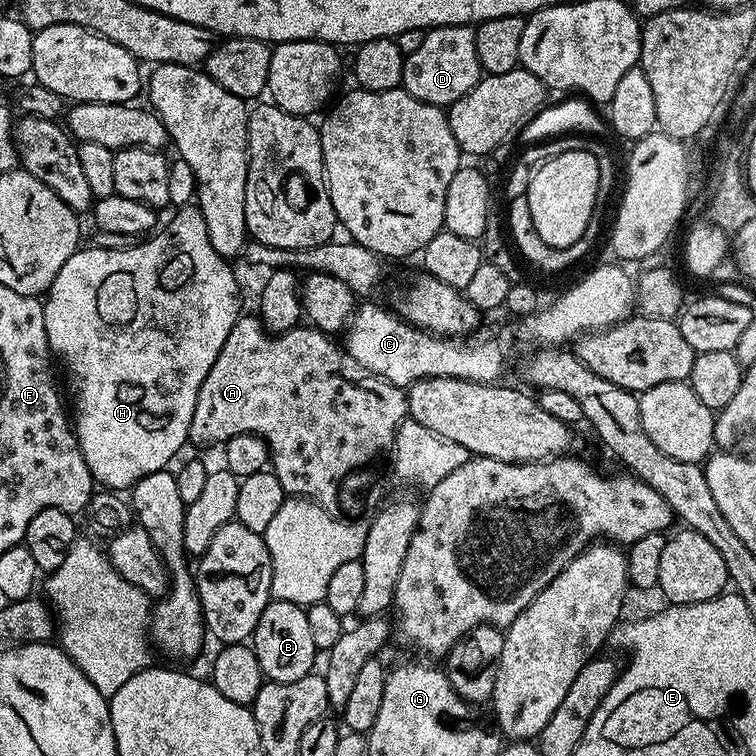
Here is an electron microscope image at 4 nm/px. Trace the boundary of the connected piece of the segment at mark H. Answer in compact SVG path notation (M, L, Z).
M191 203L177 207L173 212L176 213L173 214L172 221L164 229L161 227L153 231L147 239L136 243L133 248L106 250L95 246L81 247L68 259L66 266L58 270L58 278L54 278L42 300L46 338L52 348L52 355L57 361L61 360L68 371L68 388L72 391L70 404L74 409L74 431L76 440L80 443L82 458L86 458L86 466L90 466L93 481L108 490L128 490L146 474L165 471L169 467L168 463L179 454L180 447L189 443L190 418L194 418L194 402L198 402L198 390L202 390L202 382L206 382L210 366L214 366L218 354L222 354L226 337L230 335L230 330L234 330L234 322L242 315L233 265L211 245L206 218L202 218L199 207Z

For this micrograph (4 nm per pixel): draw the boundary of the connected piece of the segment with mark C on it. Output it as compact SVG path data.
M361 303L352 317L346 335L342 340L343 347L348 349L350 358L366 370L384 376L386 382L407 390L414 382L426 378L458 378L459 380L473 380L476 384L490 384L501 379L504 367L512 356L512 336L508 332L491 332L487 326L471 333L467 338L453 338L450 336L436 336L432 332L424 332L413 324L407 324L396 315L395 311L383 308L380 304Z

